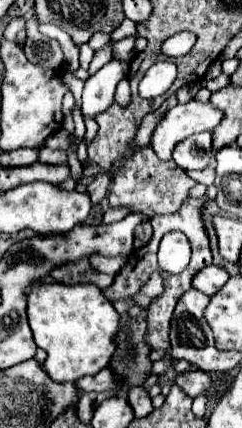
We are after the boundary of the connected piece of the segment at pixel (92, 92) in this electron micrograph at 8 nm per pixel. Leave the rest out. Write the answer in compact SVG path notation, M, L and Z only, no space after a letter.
M111 59L95 75L91 75L85 81L85 89L83 89L83 105L81 105L83 115L93 119L105 113L113 103L117 83L127 75L127 71L129 71L129 61Z

